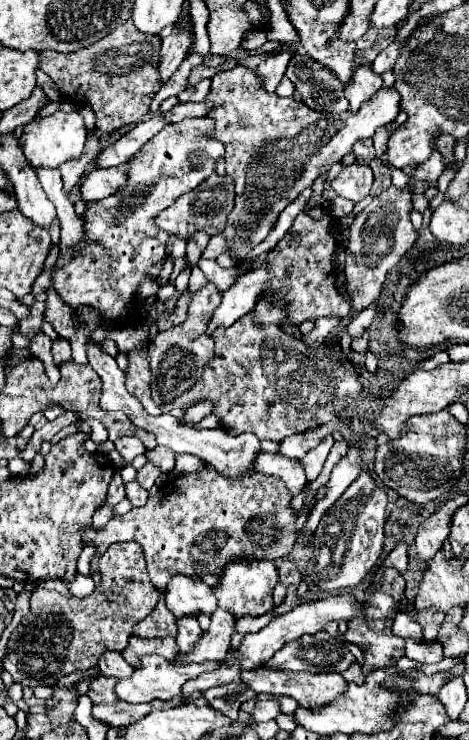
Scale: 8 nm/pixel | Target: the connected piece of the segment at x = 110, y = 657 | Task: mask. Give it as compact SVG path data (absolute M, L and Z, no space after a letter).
M107 652L103 658L99 658L99 670L105 676L115 676L115 678L129 678L133 674L133 668L125 662L121 652Z

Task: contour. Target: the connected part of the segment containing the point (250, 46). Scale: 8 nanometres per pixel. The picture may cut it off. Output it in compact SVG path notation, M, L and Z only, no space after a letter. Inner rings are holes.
M259 30L259 32L251 32L251 34L243 40L241 46L247 48L247 50L257 50L257 48L261 48L265 42L267 42L267 36L265 36L263 30Z

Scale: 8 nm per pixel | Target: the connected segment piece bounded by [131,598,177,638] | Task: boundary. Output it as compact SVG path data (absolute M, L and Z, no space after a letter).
M163 598L157 602L157 606L153 608L153 612L137 622L133 626L131 636L139 636L139 638L163 638L163 636L177 636L177 618L171 614L171 610L165 606Z

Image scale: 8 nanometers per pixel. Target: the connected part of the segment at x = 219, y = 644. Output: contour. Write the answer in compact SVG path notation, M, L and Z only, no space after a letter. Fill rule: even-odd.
M215 610L211 616L211 626L189 654L177 656L173 662L205 662L205 660L223 660L225 652L231 646L231 636L235 634L237 618L229 610Z

